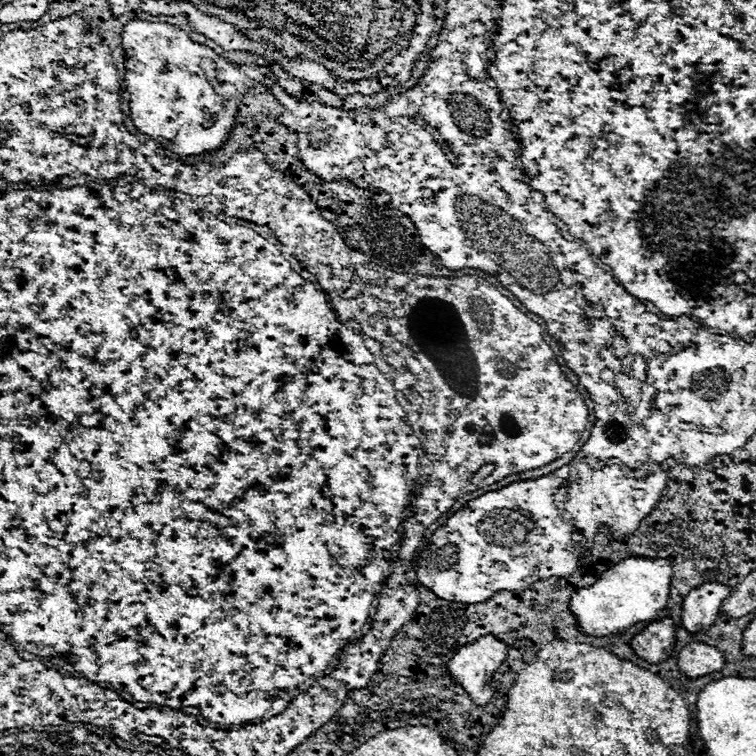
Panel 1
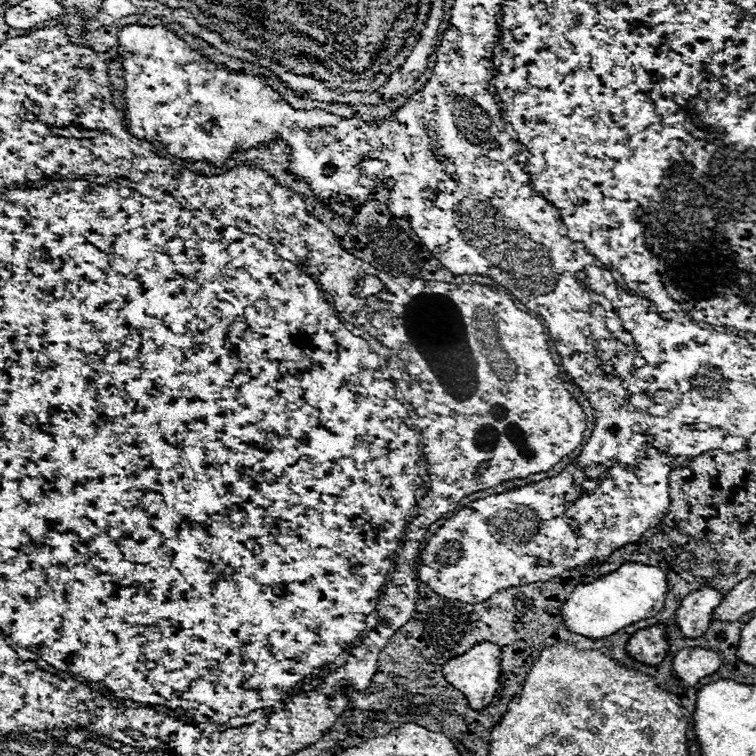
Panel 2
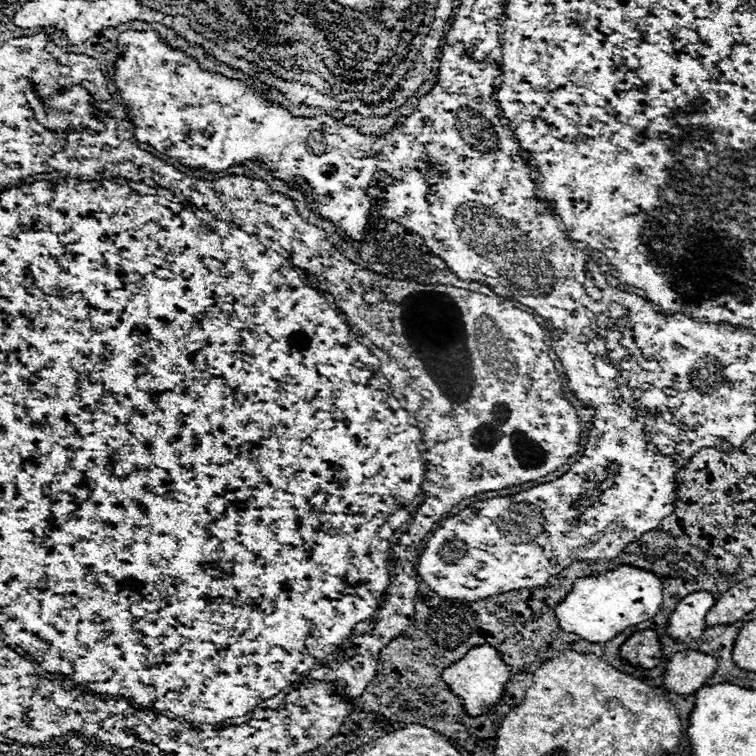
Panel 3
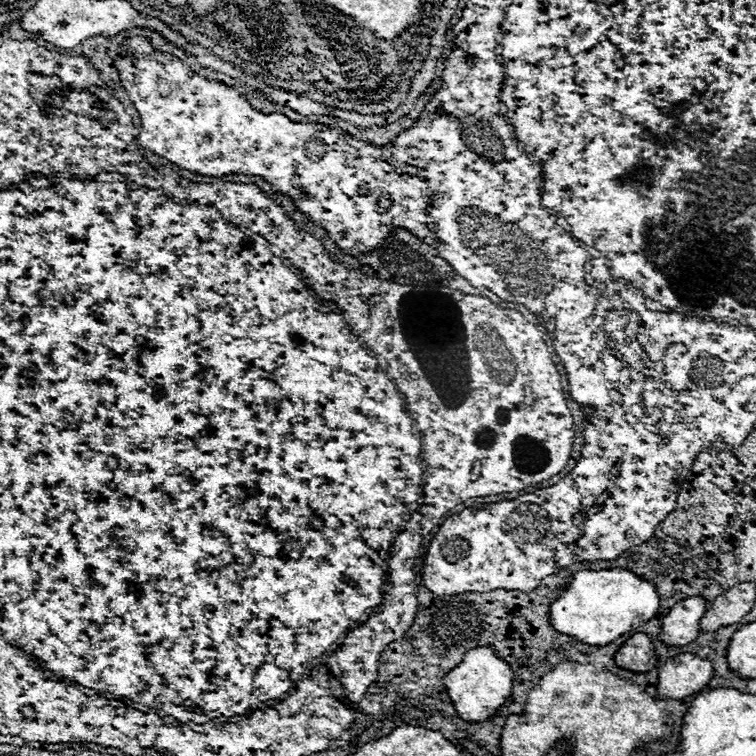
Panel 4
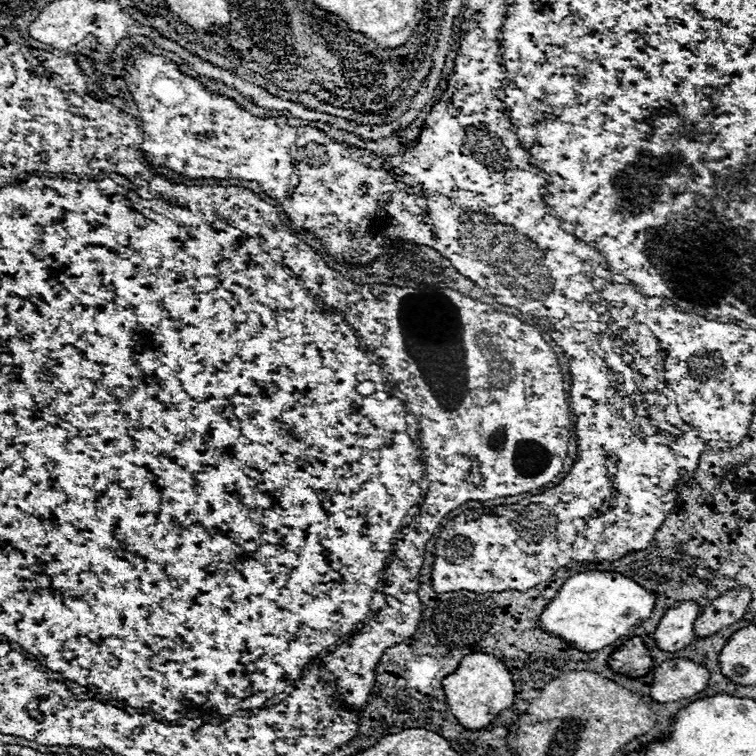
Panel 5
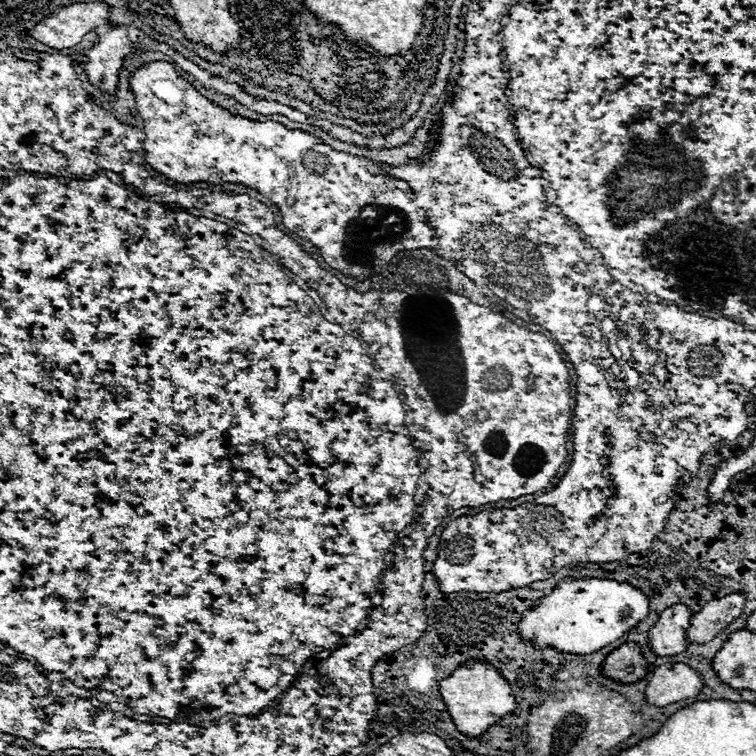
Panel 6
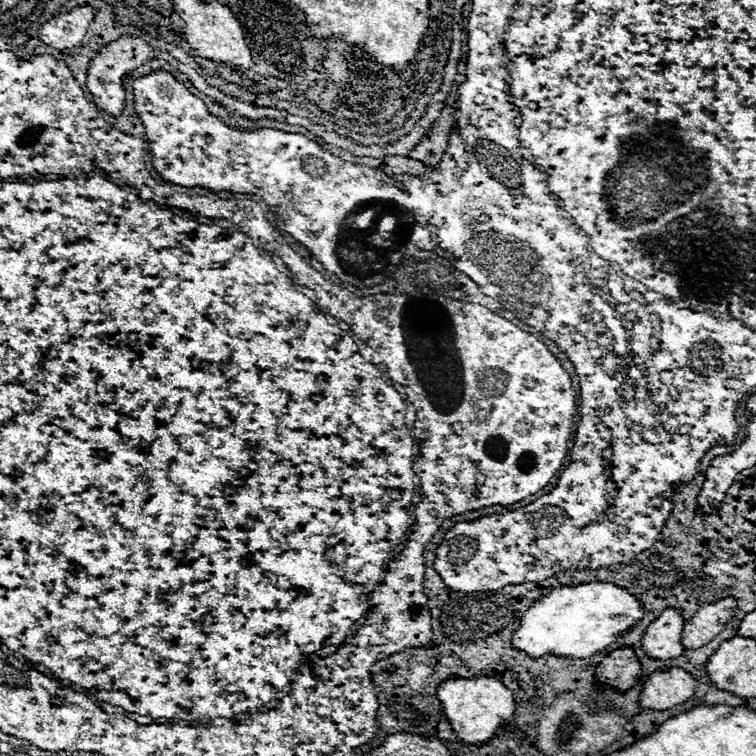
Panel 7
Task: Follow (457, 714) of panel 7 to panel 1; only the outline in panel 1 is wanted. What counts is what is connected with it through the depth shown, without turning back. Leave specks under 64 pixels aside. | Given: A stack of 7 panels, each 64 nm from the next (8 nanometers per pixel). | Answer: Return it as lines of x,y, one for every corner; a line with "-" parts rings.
484,634
482,638
462,646
454,658
448,662
452,678
470,692
476,704
486,704
494,690
490,686
492,674
504,662
508,646
494,634

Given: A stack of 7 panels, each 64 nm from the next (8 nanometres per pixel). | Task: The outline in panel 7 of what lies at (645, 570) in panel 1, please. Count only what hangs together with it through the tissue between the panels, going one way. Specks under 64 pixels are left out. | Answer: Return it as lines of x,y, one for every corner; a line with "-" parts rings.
610,582
554,586
524,612
514,632
514,646
530,656
552,652
556,656
590,658
610,646
622,632
630,630
642,616
642,602
622,586

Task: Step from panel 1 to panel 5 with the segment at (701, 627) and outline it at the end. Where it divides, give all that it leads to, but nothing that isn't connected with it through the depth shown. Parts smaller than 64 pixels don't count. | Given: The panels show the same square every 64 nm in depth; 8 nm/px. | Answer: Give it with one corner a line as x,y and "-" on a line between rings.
692,600
676,602
676,606
668,608
666,614
660,618
660,626
656,628
658,648
666,652
676,652
692,644
692,640
696,640
694,622
700,612
702,608

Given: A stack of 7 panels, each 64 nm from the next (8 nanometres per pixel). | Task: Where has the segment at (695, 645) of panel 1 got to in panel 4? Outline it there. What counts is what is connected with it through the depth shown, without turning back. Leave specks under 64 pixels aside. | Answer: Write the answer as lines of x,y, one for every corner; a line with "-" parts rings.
678,654
670,658
658,672
658,698
684,698
706,688
714,668
710,660
694,654

